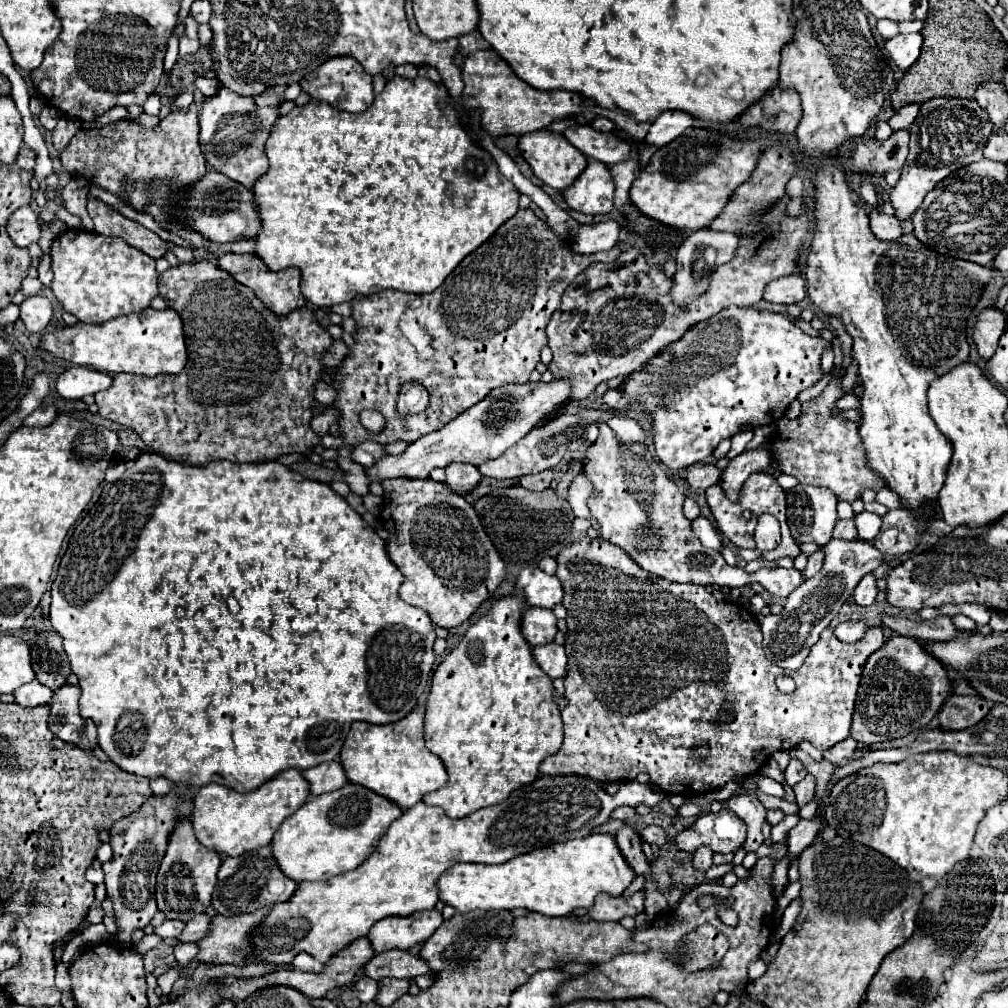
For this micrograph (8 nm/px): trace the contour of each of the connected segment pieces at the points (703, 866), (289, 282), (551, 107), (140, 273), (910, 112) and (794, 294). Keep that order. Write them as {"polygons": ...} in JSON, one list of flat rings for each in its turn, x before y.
{"polygons":[[[700,846,700,848,694,852,694,856,692,856,692,866,694,866,696,870,706,872,706,870,712,866,712,850,706,848,706,846]],[[224,254,218,258,218,266,226,270,232,278,236,278,236,282,252,288,254,294,264,302,264,306,272,310,276,316,286,316,292,310,306,306,306,300,300,294,300,270,298,268,288,268,284,272,270,272,266,264,262,264,262,260,254,254]],[[478,50,468,54,462,64,462,104,472,114,474,110,480,112,480,128,486,130,492,138,506,136,506,134,528,134,534,130,542,130,554,120,570,118,578,108,582,98,578,94,566,90,536,90,526,84,522,78,514,74,500,54,494,50]],[[66,230,64,234,60,234,50,250,50,258,52,258,52,272,54,272,54,280,50,284,54,296,58,298,58,302,72,314,76,314,76,318,80,322,86,324,100,324,112,318,118,318,122,314,130,314,130,312,140,312,144,308,148,308,150,300,154,296,158,296,158,274,156,274,156,260,142,254,140,250,132,248,130,244,122,242,122,238,110,238,110,236,100,236,94,232,86,232,86,230]],[[908,104,904,108,900,108,892,118,890,118,890,128,892,132,898,132,898,130,908,130,910,124,914,122,914,118,918,116,918,104]],[[800,274,778,278,766,286,766,292,762,294,762,300,772,304,800,304,806,298,806,286,804,278]]]}

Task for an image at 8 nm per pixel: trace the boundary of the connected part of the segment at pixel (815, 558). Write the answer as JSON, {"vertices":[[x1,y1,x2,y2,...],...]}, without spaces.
{"vertices":[[822,550,814,552,814,554,808,558,808,564,806,564,806,578,814,576,814,574,820,570,820,566,822,566]]}

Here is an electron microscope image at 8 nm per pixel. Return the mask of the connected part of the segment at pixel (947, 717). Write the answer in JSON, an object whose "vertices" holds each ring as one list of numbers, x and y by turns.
{"vertices":[[950,696,938,718,944,730,964,730,978,724,990,712,990,702,980,696]]}

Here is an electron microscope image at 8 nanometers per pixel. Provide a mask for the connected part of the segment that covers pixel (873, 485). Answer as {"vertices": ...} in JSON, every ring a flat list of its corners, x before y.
{"vertices":[[844,366,836,368,837,378,833,379,816,398,801,405,798,418,780,418,772,436,772,458,780,466,782,474,798,478,802,484,824,486,836,494,838,500,854,502,864,490,880,490,886,482,866,466,866,452,860,440,859,425,834,415,836,401,846,394,841,387,845,375]]}

